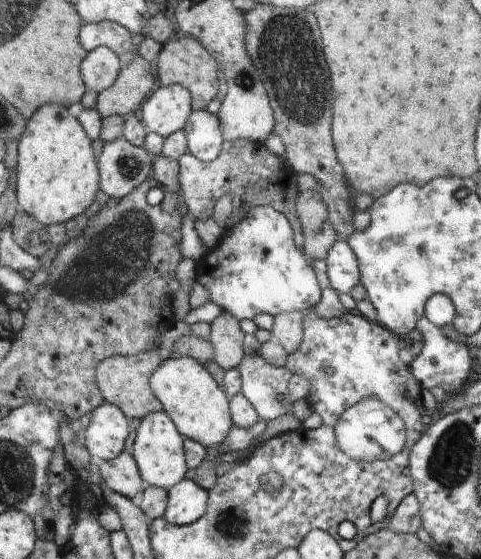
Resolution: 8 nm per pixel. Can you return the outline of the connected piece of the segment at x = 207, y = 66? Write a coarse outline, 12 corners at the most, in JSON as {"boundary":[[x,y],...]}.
{"boundary":[[188,35],[163,44],[161,87],[181,85],[193,109],[217,96],[213,55]]}

